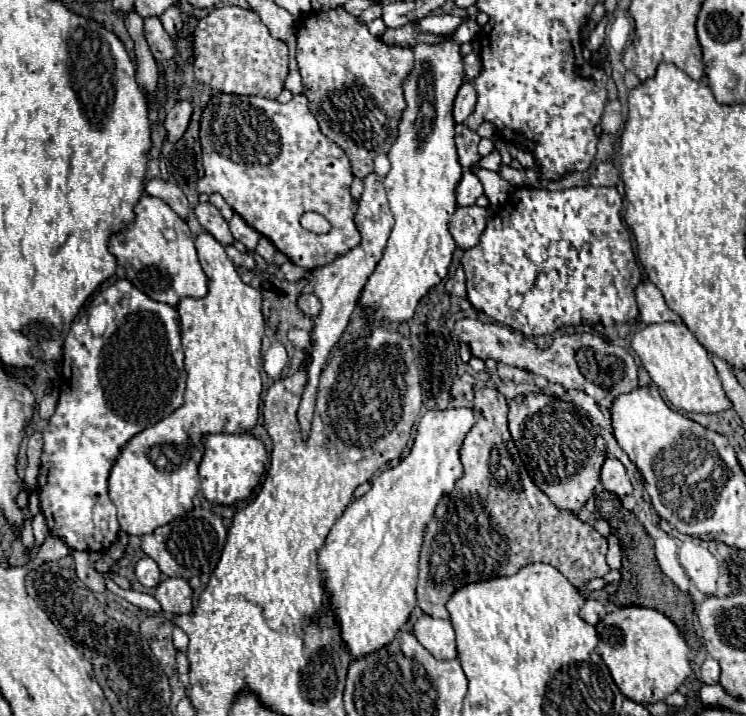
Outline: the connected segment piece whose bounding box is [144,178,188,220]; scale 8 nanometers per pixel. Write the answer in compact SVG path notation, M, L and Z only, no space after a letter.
M152 178L152 180L148 180L144 184L144 190L150 196L156 196L156 198L164 200L180 218L186 220L186 216L188 216L188 200L186 200L186 196L182 194L182 190L176 184Z

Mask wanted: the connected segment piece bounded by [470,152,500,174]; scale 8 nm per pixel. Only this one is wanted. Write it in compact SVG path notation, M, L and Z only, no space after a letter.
M490 152L490 154L484 156L482 160L478 160L470 170L476 174L480 168L486 168L486 170L494 170L494 172L498 172L498 170L500 170L500 154L498 154L498 152Z

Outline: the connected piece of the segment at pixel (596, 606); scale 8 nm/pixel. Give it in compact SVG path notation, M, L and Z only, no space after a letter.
M588 598L580 610L580 618L592 626L596 626L604 616L606 616L606 608L602 606L602 602L592 600L592 598Z

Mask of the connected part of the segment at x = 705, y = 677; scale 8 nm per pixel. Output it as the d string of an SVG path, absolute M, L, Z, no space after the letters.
M708 656L700 668L700 674L702 674L702 682L704 684L718 684L718 678L720 678L720 666L718 662Z

